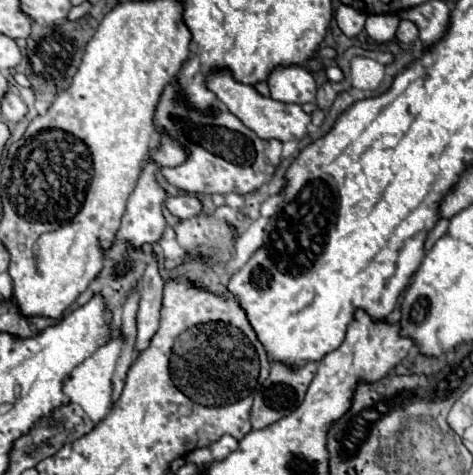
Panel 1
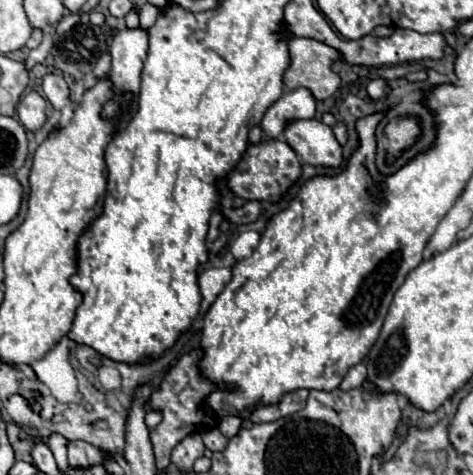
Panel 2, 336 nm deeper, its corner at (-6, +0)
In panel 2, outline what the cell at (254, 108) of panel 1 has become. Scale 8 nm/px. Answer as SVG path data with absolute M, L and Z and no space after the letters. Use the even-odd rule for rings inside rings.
M296 120L284 130L286 142L310 166L338 168L344 160L342 146L338 144L330 126L320 120Z

